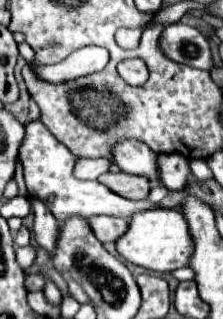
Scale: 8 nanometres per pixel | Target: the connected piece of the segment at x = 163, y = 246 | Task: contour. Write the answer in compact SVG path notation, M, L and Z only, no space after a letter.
M158 208L134 214L134 218L130 220L130 230L122 238L118 238L116 248L120 256L124 256L132 264L144 266L152 272L172 272L188 266L190 256L194 254L194 240L182 212Z

